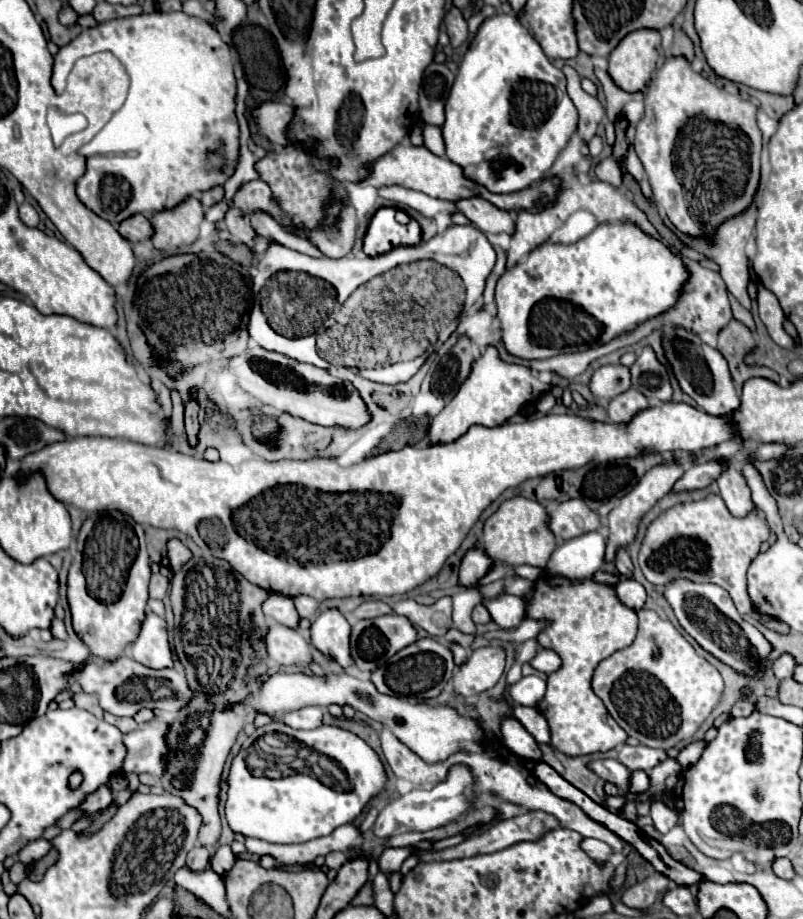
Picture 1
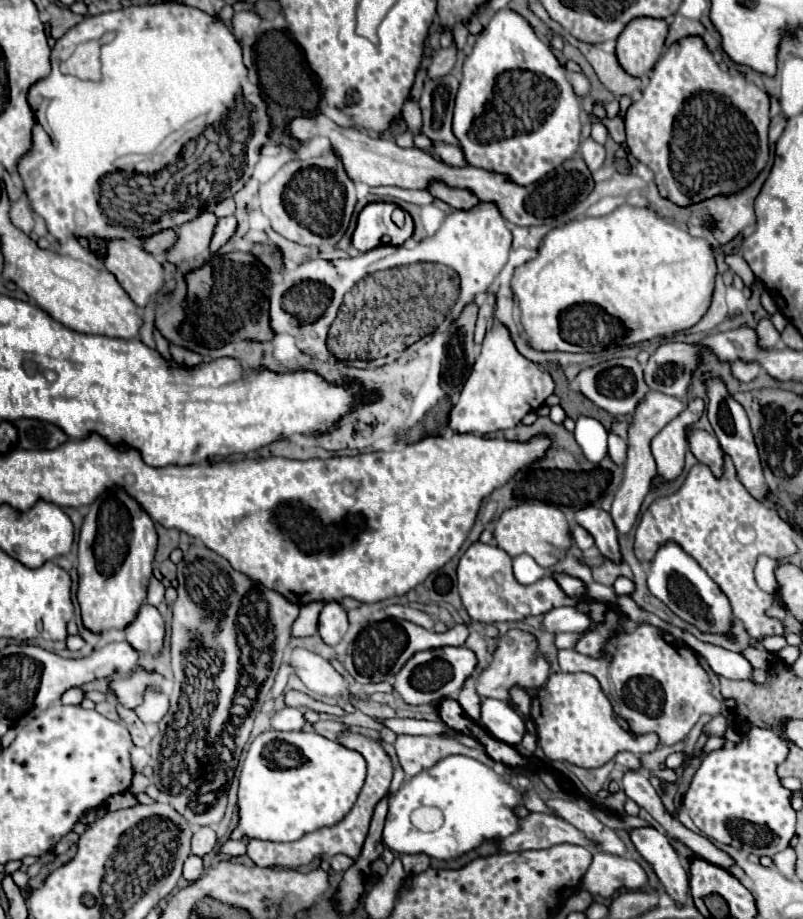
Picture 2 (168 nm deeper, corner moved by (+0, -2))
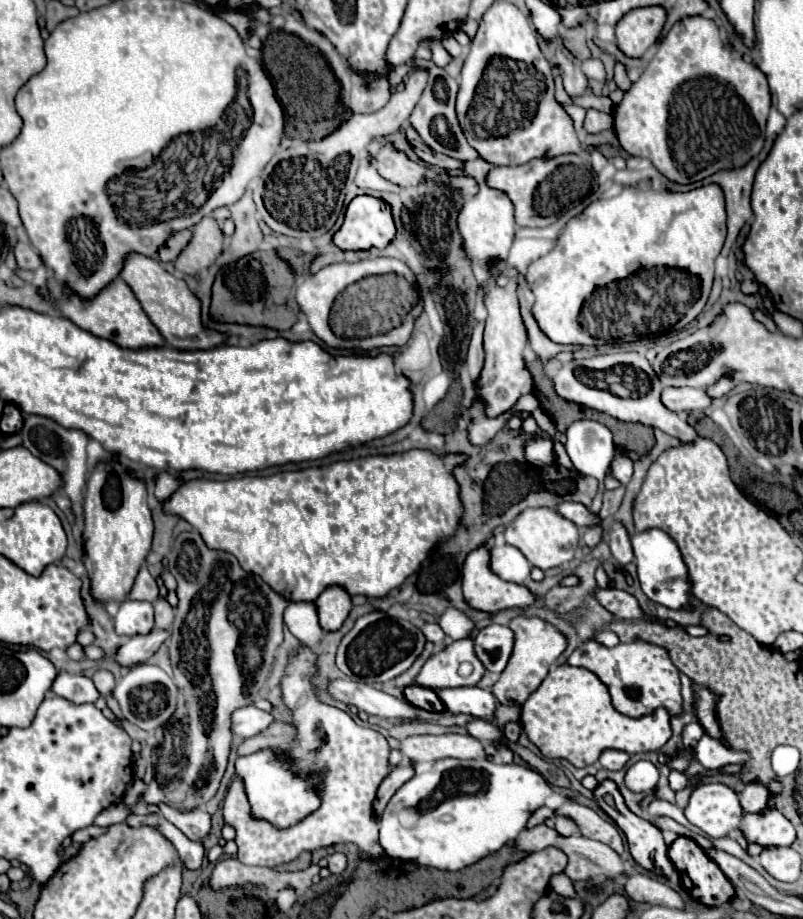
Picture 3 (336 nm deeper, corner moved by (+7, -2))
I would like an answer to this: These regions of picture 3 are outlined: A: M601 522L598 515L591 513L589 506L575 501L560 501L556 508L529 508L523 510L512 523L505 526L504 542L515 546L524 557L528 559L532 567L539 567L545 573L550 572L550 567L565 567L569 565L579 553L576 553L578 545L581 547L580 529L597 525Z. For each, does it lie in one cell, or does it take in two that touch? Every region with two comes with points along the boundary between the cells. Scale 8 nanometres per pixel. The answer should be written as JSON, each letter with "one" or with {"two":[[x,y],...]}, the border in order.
{"A":{"two":[[554,510],[567,518],[580,528]]}}

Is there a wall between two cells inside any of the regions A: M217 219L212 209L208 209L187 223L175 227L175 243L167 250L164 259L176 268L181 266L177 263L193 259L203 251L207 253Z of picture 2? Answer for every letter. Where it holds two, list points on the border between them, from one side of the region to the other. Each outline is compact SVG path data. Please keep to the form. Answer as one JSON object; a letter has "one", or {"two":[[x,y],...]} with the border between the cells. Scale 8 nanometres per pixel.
{"A":"one"}

